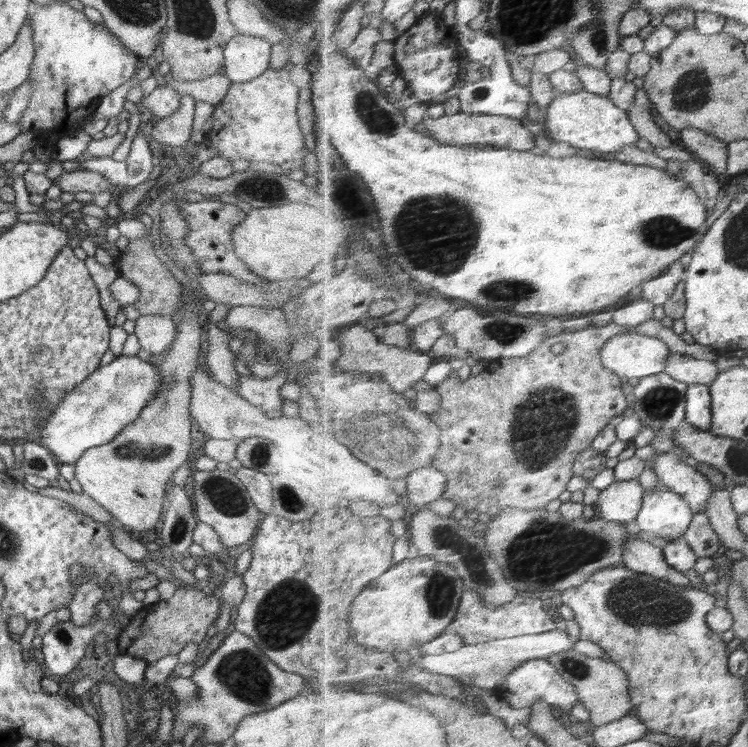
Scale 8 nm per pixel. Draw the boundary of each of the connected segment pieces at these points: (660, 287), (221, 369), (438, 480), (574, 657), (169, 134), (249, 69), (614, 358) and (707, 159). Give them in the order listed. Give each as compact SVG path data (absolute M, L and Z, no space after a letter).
M690 252L684 259L674 263L665 274L656 278L656 280L652 280L652 283L646 283L643 286L644 298L647 298L656 306L665 305L668 300L674 297L680 283L688 280L692 258L693 253Z
M222 324L220 326L212 326L208 337L210 345L208 347L208 357L206 357L206 364L210 367L208 372L218 382L222 384L224 388L228 388L232 394L238 394L238 377L240 374L237 372L234 366L236 356L228 343L231 340L230 332L224 328Z
M433 464L410 473L407 481L407 501L418 507L428 507L435 500L445 498L447 474Z
M575 649L555 654L550 659L558 670L571 682L577 686L581 702L591 713L591 720L597 727L626 718L634 705L631 697L631 680L628 673L614 661L603 658L592 658L586 656Z
M185 94L181 96L180 106L170 116L159 119L152 129L153 140L160 142L167 148L172 146L186 146L190 142L193 129L195 100Z
M236 33L223 51L226 76L232 83L250 82L270 67L271 44L262 37Z
M628 332L609 340L601 355L605 367L619 374L626 383L664 373L670 353L669 343L661 338Z
M696 127L683 129L681 138L686 148L696 152L710 171L717 174L728 172L729 142Z

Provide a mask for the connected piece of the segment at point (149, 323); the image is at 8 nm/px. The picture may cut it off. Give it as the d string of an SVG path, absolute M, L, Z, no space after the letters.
M144 315L136 320L134 330L142 350L152 354L162 354L171 348L176 335L175 320L162 315Z

